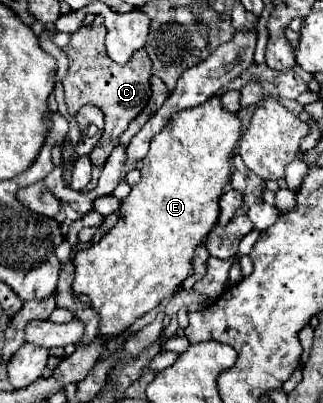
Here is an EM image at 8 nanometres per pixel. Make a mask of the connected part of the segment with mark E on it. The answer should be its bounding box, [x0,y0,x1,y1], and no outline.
[73,97,241,341]

